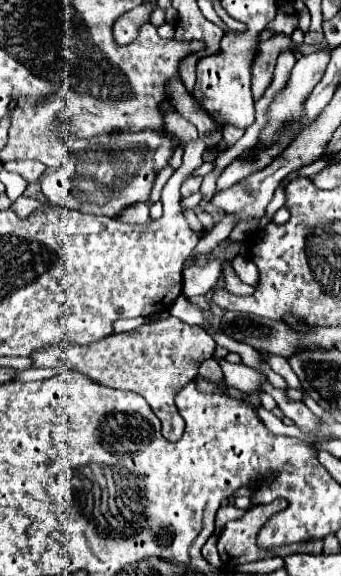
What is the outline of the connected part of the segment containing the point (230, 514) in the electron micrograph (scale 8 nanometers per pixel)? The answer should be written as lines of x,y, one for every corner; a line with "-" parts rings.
225,504
225,506
221,506
221,508
219,508
219,514
217,514
217,520
215,520
215,532
219,534
219,532
223,530
225,522
241,518
241,516
243,516
247,510
249,510
249,508
245,508
245,510
241,510
241,508
235,508
233,504

